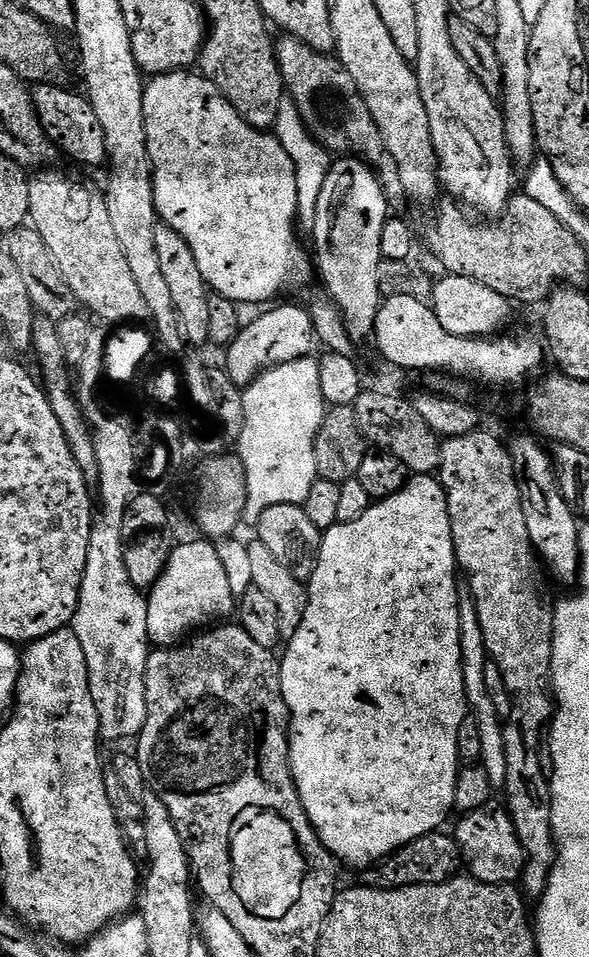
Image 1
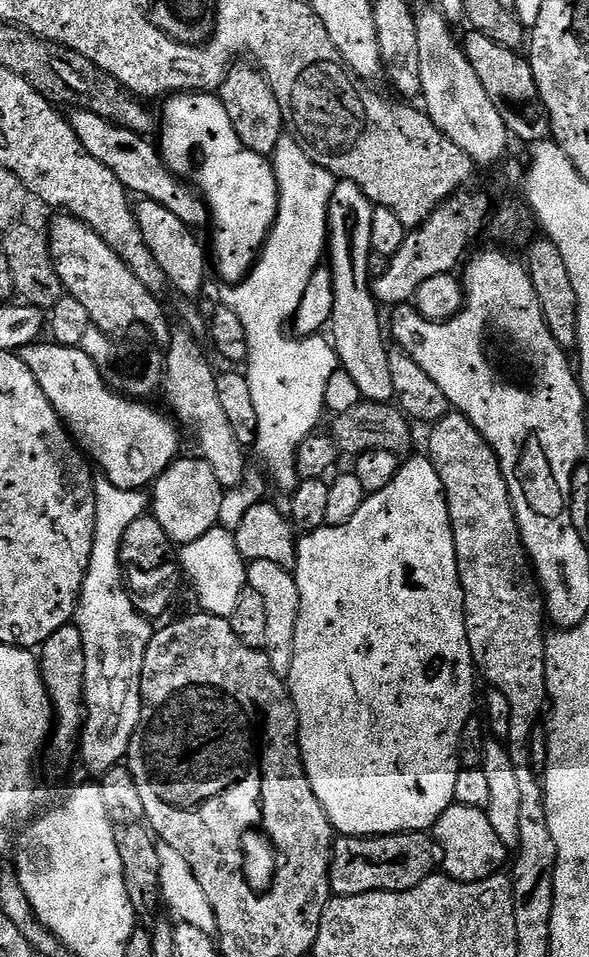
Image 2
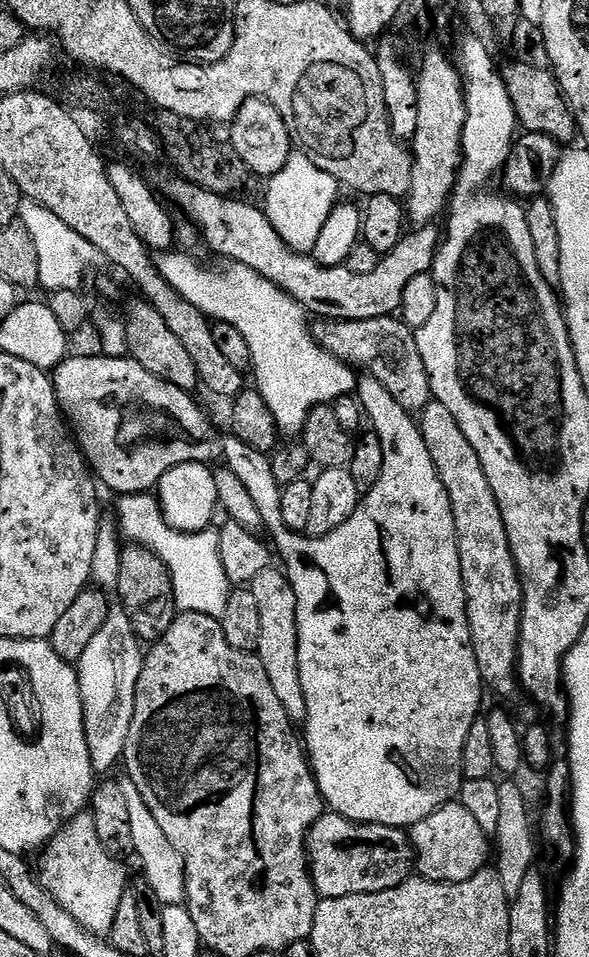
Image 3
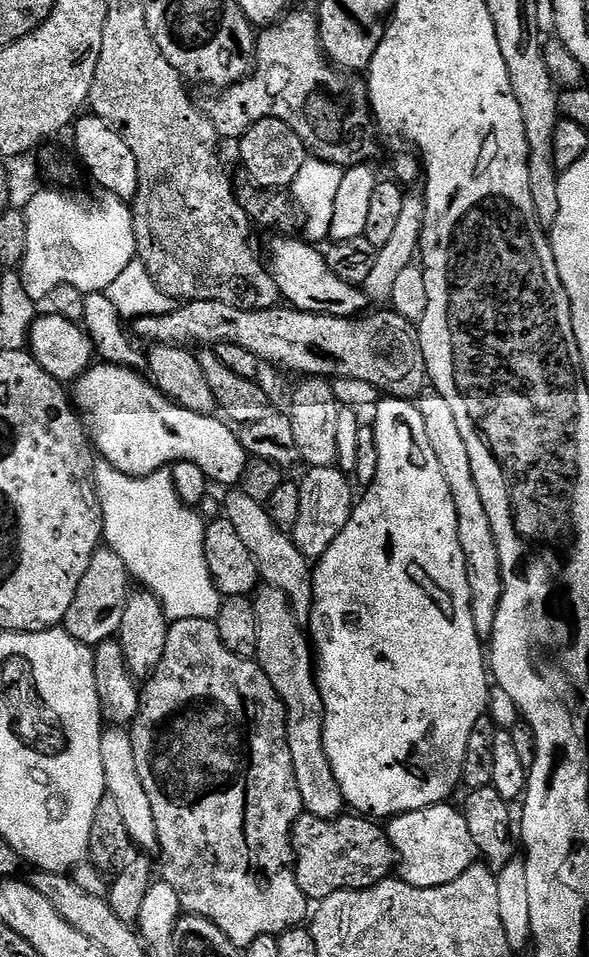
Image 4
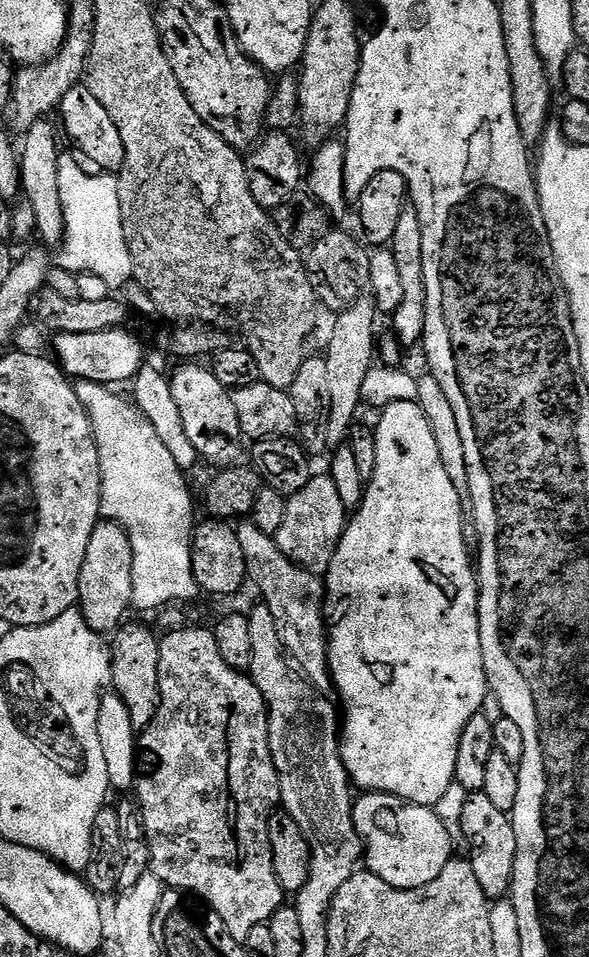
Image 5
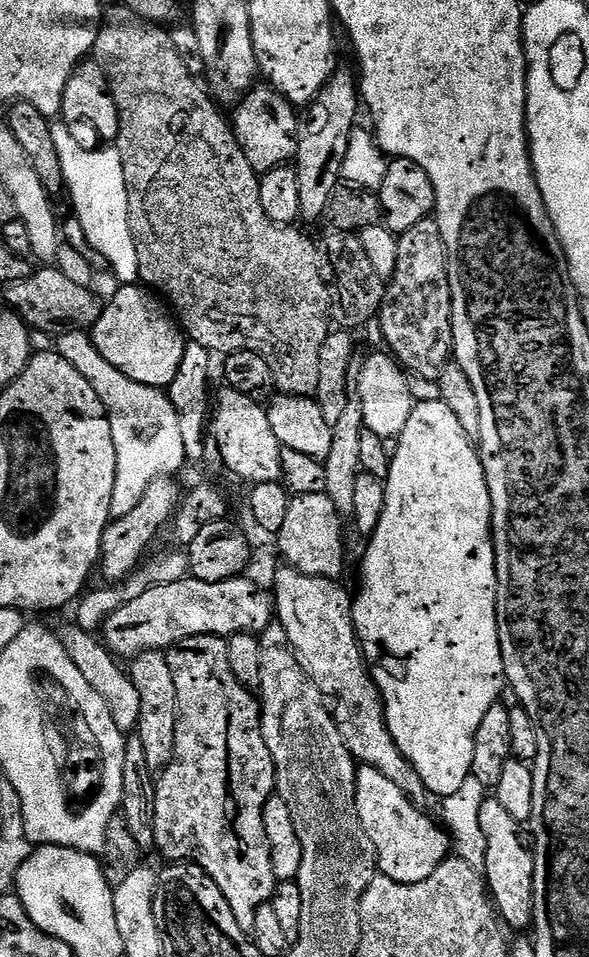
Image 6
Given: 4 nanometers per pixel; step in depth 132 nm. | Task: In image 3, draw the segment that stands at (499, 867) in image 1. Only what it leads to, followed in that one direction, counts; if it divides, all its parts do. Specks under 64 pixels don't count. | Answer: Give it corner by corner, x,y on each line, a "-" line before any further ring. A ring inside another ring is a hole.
458,802
446,803
422,822
412,825
410,835
412,849
416,851
415,871
425,880
437,880
443,884
466,882
466,878
474,878
474,874
489,863
489,833
484,832
470,810

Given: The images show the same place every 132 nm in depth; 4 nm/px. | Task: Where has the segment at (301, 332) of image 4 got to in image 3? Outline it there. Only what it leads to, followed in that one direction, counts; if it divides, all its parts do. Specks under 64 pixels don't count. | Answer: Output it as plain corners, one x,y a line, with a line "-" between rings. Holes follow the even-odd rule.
395,315
369,320
327,321
320,318
311,325
311,330
318,347
325,348
343,364
364,368
360,370
382,382
407,412
423,413
424,407
433,403
430,378
426,374
426,362
422,362
422,354
418,354
415,331

